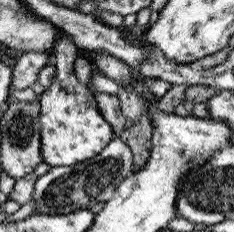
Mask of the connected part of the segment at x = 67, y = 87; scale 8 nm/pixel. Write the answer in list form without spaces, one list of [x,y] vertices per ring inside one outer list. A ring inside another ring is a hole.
[[[63,32],[56,39],[55,56],[52,63],[56,66],[55,79],[40,95],[41,153],[42,160],[52,167],[74,166],[96,156],[115,137],[112,126],[102,117],[94,91],[78,84],[75,76],[75,61],[78,47],[72,38]]]

